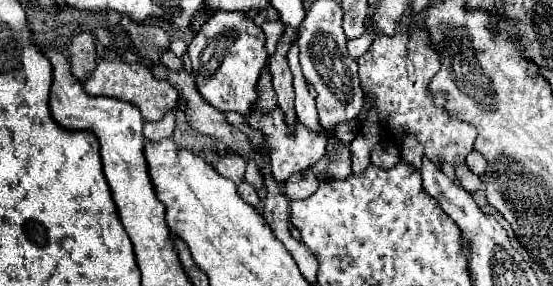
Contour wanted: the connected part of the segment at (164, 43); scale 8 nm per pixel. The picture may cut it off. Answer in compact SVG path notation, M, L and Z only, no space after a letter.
M123 17L121 27L127 27L131 39L133 39L133 47L137 53L141 53L143 57L147 57L149 61L159 61L161 53L169 49L171 43L171 35L159 27L159 25L145 25L145 23L135 23L129 17Z

